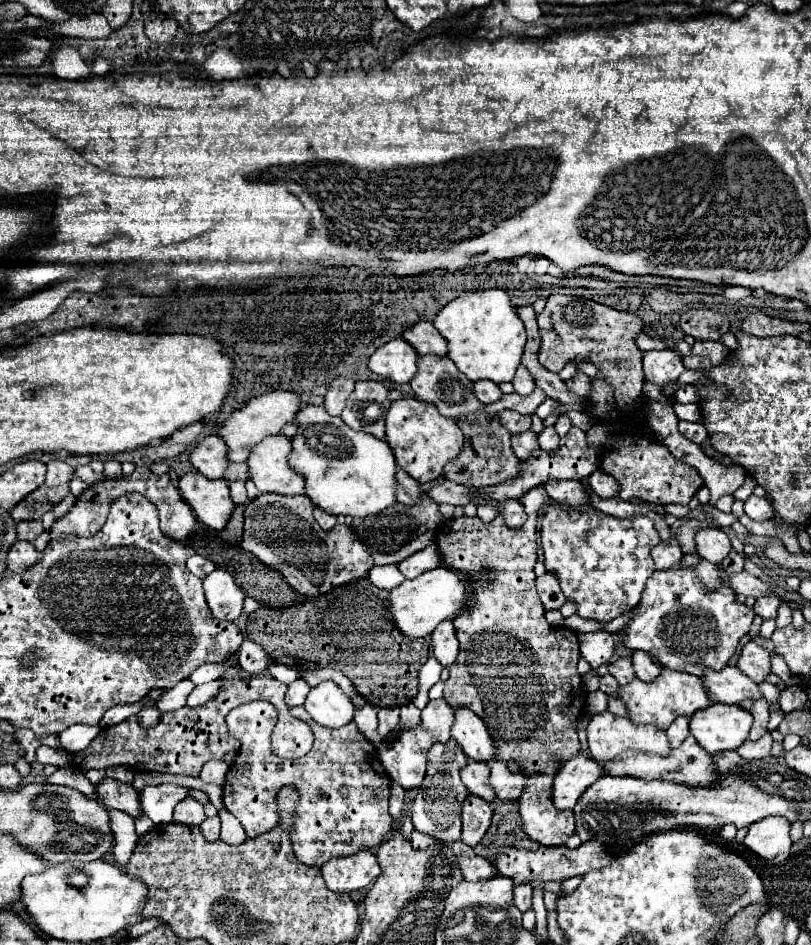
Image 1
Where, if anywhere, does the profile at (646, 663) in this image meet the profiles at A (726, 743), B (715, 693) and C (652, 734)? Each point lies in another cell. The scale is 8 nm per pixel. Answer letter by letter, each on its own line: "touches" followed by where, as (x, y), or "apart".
A: apart
B: apart
C: apart

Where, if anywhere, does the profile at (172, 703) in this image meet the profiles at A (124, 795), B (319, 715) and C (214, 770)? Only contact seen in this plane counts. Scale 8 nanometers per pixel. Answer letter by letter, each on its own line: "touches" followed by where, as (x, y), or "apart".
A: apart
B: apart
C: apart

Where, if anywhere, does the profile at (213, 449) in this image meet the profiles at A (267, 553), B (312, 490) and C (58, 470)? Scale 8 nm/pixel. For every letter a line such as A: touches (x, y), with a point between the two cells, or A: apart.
A: apart
B: apart
C: apart

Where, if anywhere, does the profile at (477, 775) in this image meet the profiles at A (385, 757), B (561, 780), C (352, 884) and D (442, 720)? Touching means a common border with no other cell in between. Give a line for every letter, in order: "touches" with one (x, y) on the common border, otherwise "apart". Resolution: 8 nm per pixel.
A: apart
B: apart
C: apart
D: apart

